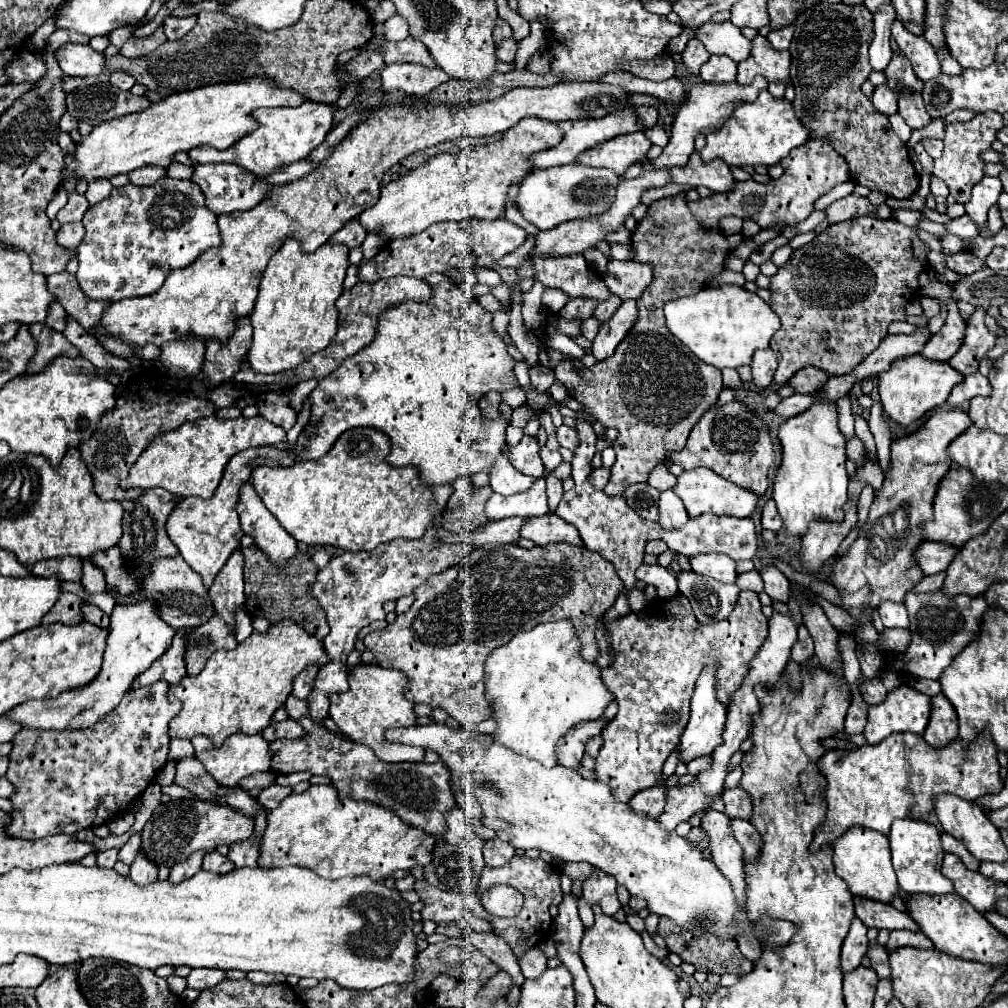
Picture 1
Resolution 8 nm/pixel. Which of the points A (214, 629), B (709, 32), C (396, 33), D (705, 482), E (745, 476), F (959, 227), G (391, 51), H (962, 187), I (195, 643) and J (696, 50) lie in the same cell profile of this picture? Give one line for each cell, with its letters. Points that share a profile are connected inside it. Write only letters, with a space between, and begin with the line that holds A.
A I
B
C
D
E
F
G
H
J

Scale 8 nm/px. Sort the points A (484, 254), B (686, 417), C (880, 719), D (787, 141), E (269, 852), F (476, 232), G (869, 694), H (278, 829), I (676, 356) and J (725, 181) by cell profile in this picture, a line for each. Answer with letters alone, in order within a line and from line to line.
A F
B I
C
D
E H
G
J

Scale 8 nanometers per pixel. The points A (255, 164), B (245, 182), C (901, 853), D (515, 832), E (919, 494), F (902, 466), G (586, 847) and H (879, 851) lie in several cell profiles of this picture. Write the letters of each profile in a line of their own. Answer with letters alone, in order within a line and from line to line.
A
B
C
D G
E F
H

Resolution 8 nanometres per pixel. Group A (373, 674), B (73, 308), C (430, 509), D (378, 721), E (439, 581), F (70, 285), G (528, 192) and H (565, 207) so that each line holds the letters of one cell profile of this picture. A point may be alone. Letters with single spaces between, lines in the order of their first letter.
A D
B F
C
E
G H

